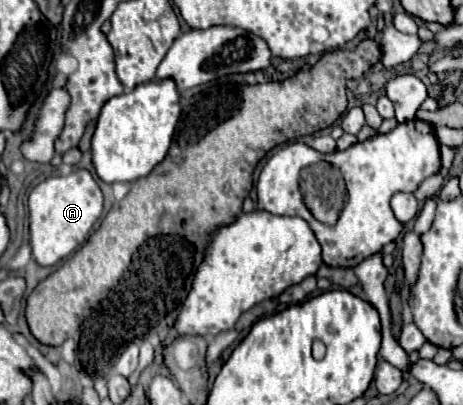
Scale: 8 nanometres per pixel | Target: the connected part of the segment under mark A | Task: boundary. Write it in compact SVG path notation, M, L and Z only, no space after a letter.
M84 168L74 170L68 176L50 176L40 182L28 198L30 212L30 244L32 256L40 266L54 266L58 260L72 254L82 242L86 242L90 228L102 214L102 192L92 174Z

